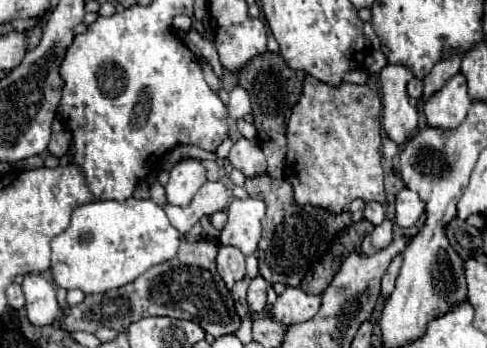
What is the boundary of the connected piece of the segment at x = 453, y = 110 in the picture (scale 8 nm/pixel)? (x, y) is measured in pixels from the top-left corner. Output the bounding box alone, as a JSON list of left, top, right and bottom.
[425,73,471,131]

